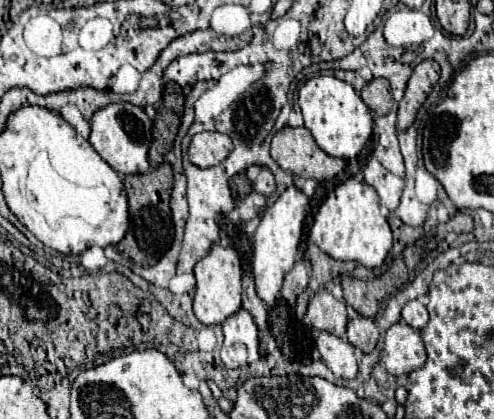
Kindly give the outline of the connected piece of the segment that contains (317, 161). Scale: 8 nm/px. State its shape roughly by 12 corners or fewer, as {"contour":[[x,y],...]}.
{"contour":[[305,127],[275,133],[271,157],[283,171],[329,181],[343,159],[319,149]]}

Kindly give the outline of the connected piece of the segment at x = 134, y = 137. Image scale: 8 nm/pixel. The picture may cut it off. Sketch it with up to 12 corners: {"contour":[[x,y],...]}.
{"contour":[[113,103],[89,143],[121,175],[149,173],[147,113]]}

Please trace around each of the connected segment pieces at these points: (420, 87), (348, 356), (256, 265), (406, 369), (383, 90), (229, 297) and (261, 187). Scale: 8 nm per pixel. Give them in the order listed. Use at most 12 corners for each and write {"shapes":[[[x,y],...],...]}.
{"shapes":[[[439,65],[413,69],[397,111],[397,129],[413,125],[417,111],[439,81]],[[321,331],[317,349],[335,377],[359,373],[351,343]],[[289,187],[255,231],[257,297],[275,305],[309,199]],[[405,321],[389,327],[381,361],[401,377],[425,363],[421,333]],[[369,81],[361,99],[375,115],[393,107],[389,81]],[[215,243],[197,263],[193,309],[221,325],[241,309],[241,261]],[[261,169],[253,189],[265,197],[275,193],[275,179]]]}

